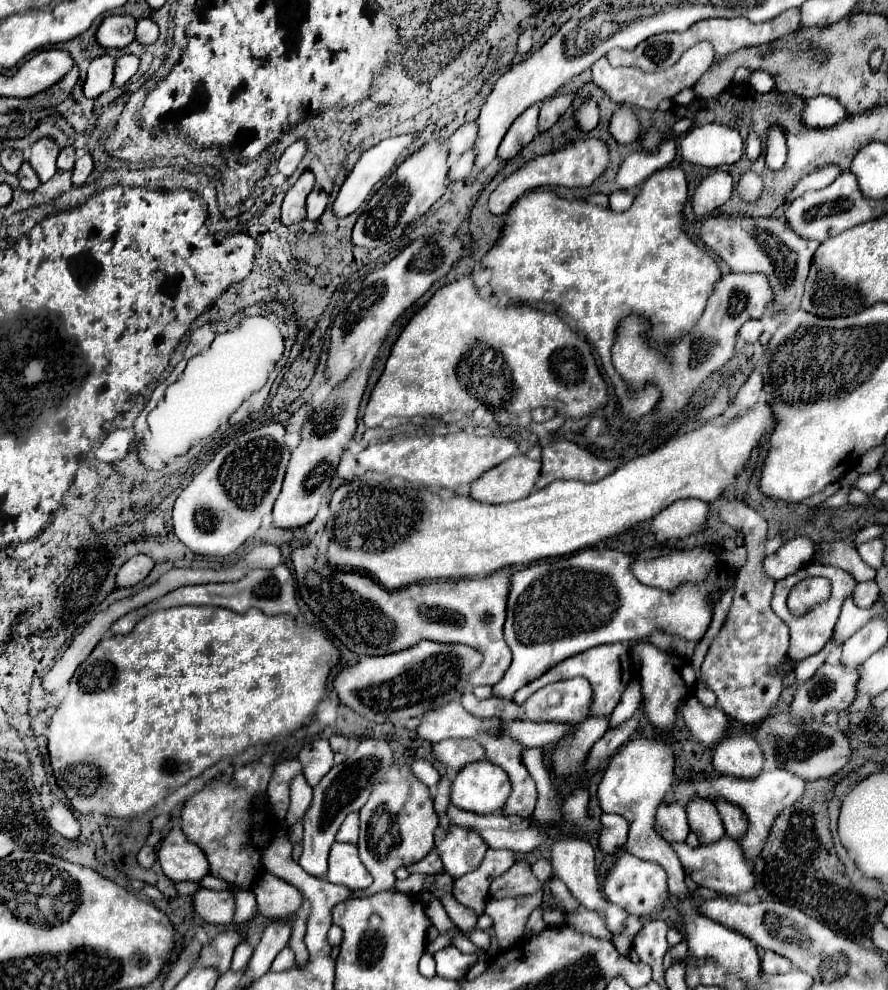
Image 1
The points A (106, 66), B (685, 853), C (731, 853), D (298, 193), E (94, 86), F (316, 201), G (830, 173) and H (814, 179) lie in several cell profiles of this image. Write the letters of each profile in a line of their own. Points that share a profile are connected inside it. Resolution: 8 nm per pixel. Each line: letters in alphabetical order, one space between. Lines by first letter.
A E
B C
D
F
G H

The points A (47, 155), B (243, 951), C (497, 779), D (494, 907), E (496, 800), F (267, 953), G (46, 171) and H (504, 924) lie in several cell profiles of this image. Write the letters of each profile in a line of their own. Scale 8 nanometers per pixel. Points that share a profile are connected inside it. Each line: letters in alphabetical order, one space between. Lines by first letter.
A G
B
C E
D H
F

